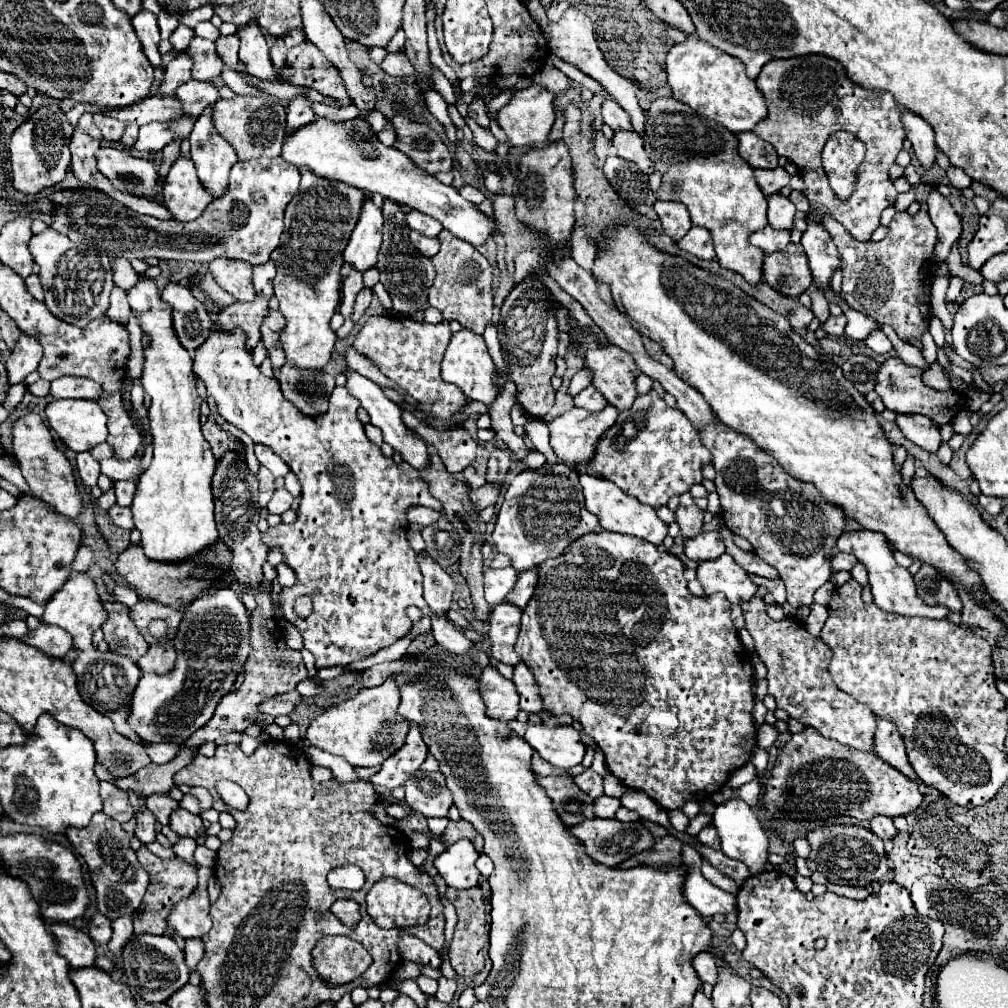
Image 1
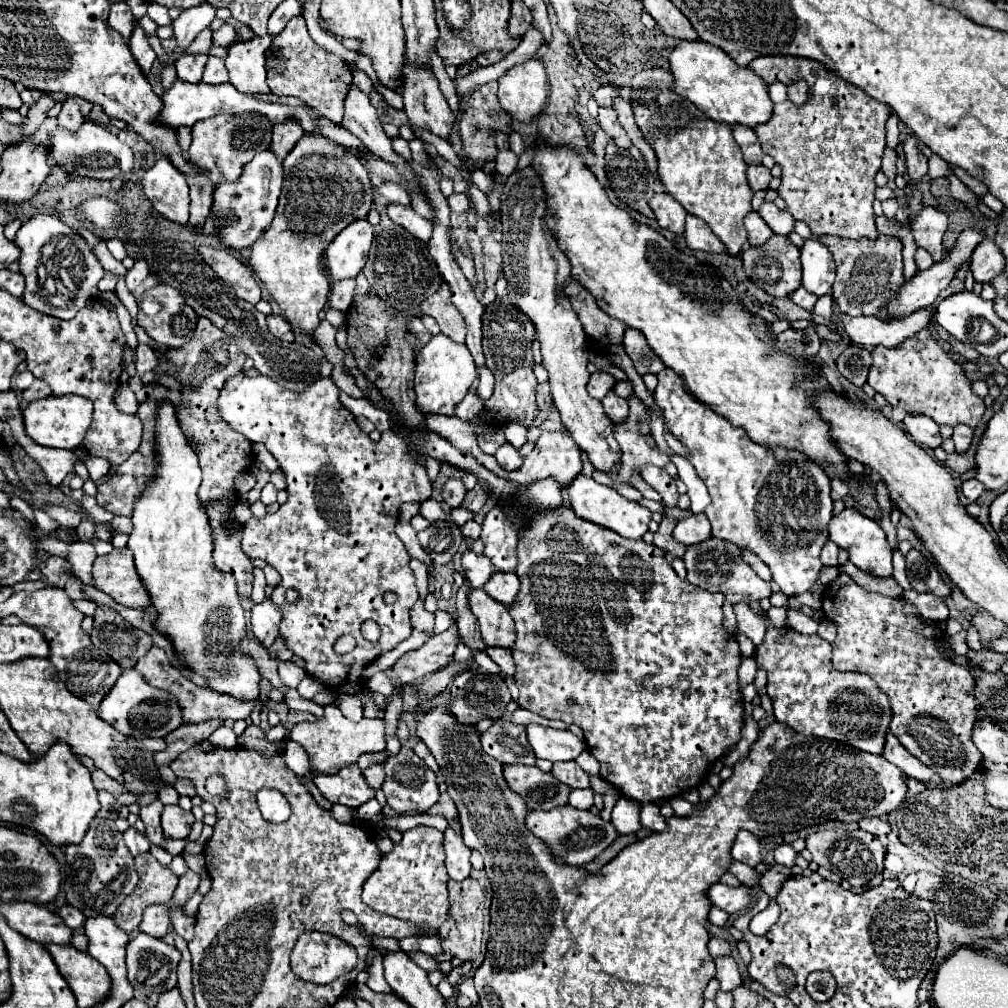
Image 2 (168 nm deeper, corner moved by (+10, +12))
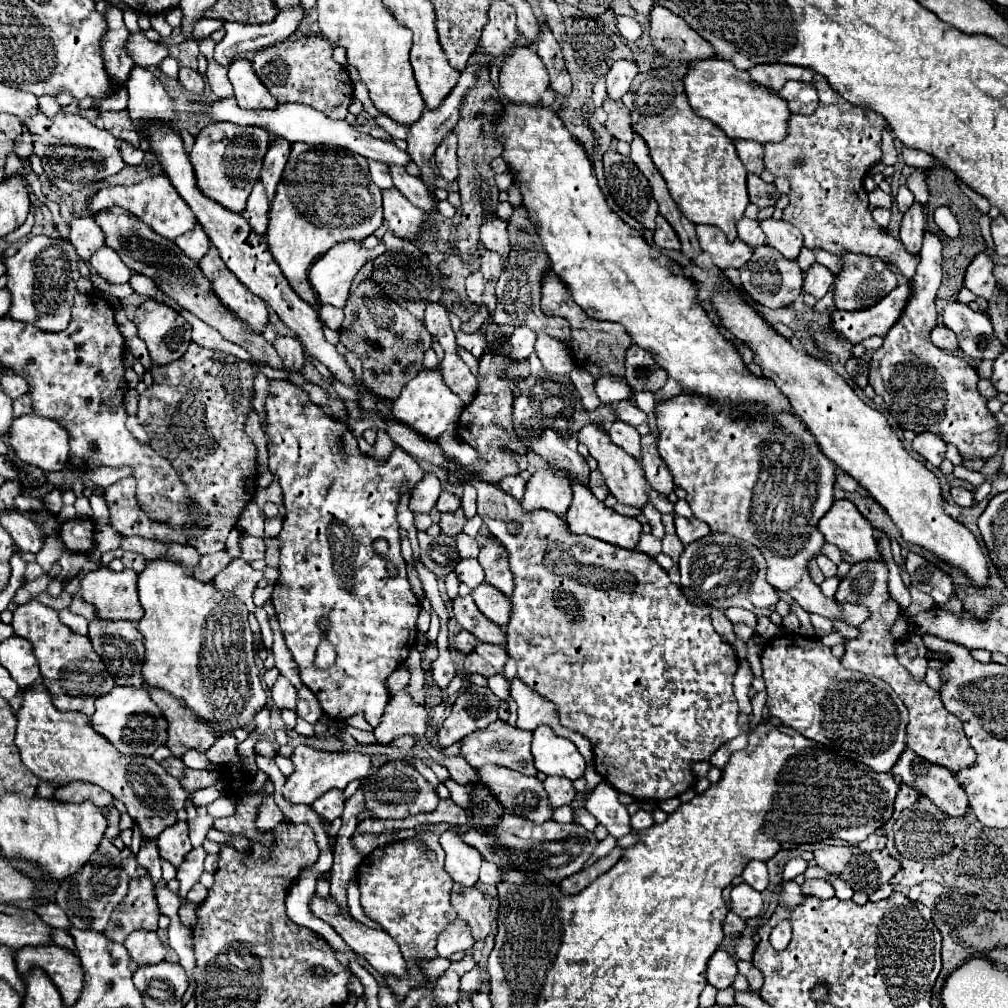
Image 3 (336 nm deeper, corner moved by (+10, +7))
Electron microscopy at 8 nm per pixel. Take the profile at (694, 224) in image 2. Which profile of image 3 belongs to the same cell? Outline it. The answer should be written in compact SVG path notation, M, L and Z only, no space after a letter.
M697 226L697 238L699 238L703 252L715 258L715 266L719 270L739 268L753 256L751 246L747 246L739 238L735 238L733 242L727 242L723 230L715 226Z

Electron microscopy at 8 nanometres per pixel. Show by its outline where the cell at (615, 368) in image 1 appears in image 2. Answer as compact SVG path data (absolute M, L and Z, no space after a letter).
M615 387L603 397L603 407L605 407L605 413L607 413L607 417L611 419L611 421L615 421L615 423L621 423L621 421L625 421L627 419L627 413L629 413L629 405L627 405L627 399L623 399L623 397L619 397L617 393L615 393Z

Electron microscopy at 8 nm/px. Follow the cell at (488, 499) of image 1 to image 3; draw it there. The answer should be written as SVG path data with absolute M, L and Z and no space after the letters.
M441 492L441 496L439 496L439 500L437 500L437 510L439 512L455 512L457 508L461 506L461 500L455 496L455 494L449 494L449 492Z

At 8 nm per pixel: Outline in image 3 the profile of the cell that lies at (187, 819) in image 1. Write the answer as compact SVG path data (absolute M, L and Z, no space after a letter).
M177 822L175 826L163 830L159 840L157 840L157 848L159 848L161 860L167 860L175 868L179 868L183 864L185 856L193 850L193 846L189 842L187 824L185 822Z

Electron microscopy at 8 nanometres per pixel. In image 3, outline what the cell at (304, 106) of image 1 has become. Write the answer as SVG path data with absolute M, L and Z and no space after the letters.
M277 138L267 154L265 154L265 160L263 160L263 170L261 170L261 180L263 180L263 186L265 186L265 192L267 192L267 198L269 198L269 204L271 200L275 198L275 188L281 180L281 172L285 168L285 162L287 162L287 156L289 156L289 150L291 150L291 144L287 144L287 140L283 138Z

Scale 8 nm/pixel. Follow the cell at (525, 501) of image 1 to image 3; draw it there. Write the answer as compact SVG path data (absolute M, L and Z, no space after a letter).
M489 536L485 540L485 546L481 548L481 554L479 554L479 564L485 570L485 582L495 586L507 598L511 598L515 584L513 584L513 574L509 568L509 556L497 538Z

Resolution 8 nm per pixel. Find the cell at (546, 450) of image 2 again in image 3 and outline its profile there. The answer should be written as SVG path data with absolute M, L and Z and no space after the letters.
M553 468L537 470L525 486L525 498L521 504L525 512L549 510L555 516L565 518L571 504L571 484L563 472Z

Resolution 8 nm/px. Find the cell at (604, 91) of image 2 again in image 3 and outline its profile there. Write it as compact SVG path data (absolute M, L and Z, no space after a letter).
M617 60L607 74L607 94L613 100L619 100L631 86L631 80L639 74L639 68L631 60Z

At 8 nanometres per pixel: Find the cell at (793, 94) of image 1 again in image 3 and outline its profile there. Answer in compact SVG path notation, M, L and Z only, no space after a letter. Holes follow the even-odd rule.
M761 64L761 66L753 66L749 70L749 74L755 82L759 82L761 86L765 86L773 92L779 92L783 88L783 84L789 80L809 82L819 92L819 108L811 116L793 114L789 120L787 138L777 144L763 144L765 146L765 168L769 172L773 172L775 176L787 176L791 180L791 194L789 194L791 204L783 210L783 220L801 230L801 234L805 236L805 248L809 248L809 250L819 248L819 250L825 250L825 252L831 252L837 256L841 256L845 252L875 256L875 258L887 262L887 266L899 268L899 272L907 280L911 280L915 274L915 268L919 264L919 256L905 252L905 248L899 240L889 238L889 234L883 234L883 228L871 218L871 212L867 208L869 206L867 192L863 190L863 176L869 172L869 168L873 164L877 164L881 160L881 132L885 130L885 124L887 124L885 118L875 114L873 110L849 104L835 90L831 90L831 86L827 84L827 80L823 76L819 76L817 72L813 72L809 68L787 66L787 64ZM799 156L803 156L805 162L795 166L795 160Z

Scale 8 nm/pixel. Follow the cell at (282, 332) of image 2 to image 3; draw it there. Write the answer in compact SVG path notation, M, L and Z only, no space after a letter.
M279 336L275 340L275 350L277 354L281 356L283 360L283 366L293 372L293 374L299 374L303 370L303 364L305 364L305 356L303 356L303 346L299 344L297 338L287 338L287 336Z

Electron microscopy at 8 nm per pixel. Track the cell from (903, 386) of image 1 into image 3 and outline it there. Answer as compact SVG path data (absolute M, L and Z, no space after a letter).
M927 232L925 238L923 238L921 254L919 254L919 258L921 258L919 268L917 268L915 276L909 282L911 296L905 304L905 310L901 312L901 316L893 324L893 328L887 332L883 346L877 352L873 352L873 356L871 356L869 384L883 398L885 408L889 410L889 414L895 418L895 422L903 430L911 430L915 434L933 432L941 440L945 440L949 444L955 444L961 458L965 458L965 460L975 460L975 458L985 460L985 458L991 458L991 456L997 454L1001 434L999 434L999 424L997 424L995 416L987 408L987 398L983 398L977 390L979 376L965 358L961 358L953 352L941 350L931 342L931 330L937 326L935 294L937 294L939 284L941 284L941 248L943 248L941 240L935 234Z

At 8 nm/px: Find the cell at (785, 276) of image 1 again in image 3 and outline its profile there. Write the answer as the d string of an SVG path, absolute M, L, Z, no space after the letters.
M757 246L751 260L739 268L741 274L741 290L745 294L767 306L767 308L785 308L797 300L803 290L803 272L795 260L785 260L775 248L771 246Z

